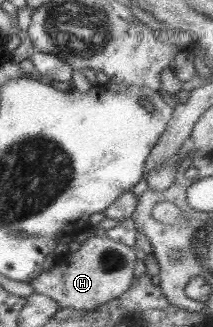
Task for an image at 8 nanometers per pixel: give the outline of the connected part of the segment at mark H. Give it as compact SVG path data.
M92 235L74 252L66 256L66 262L58 262L48 270L42 270L28 283L36 294L50 297L60 309L87 311L122 296L134 279L134 264L140 257L136 250L108 237Z

